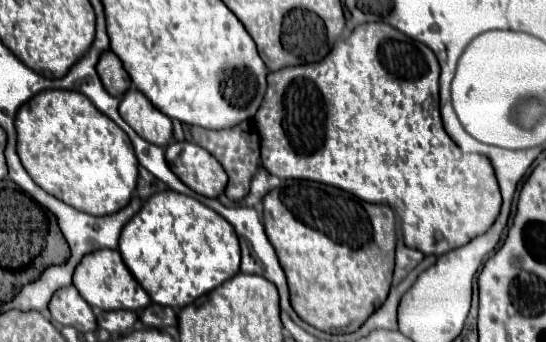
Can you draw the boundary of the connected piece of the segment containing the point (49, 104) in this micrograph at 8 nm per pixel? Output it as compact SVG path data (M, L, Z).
M42 90L16 112L16 152L36 184L94 216L114 214L132 196L138 160L128 136L76 90Z

